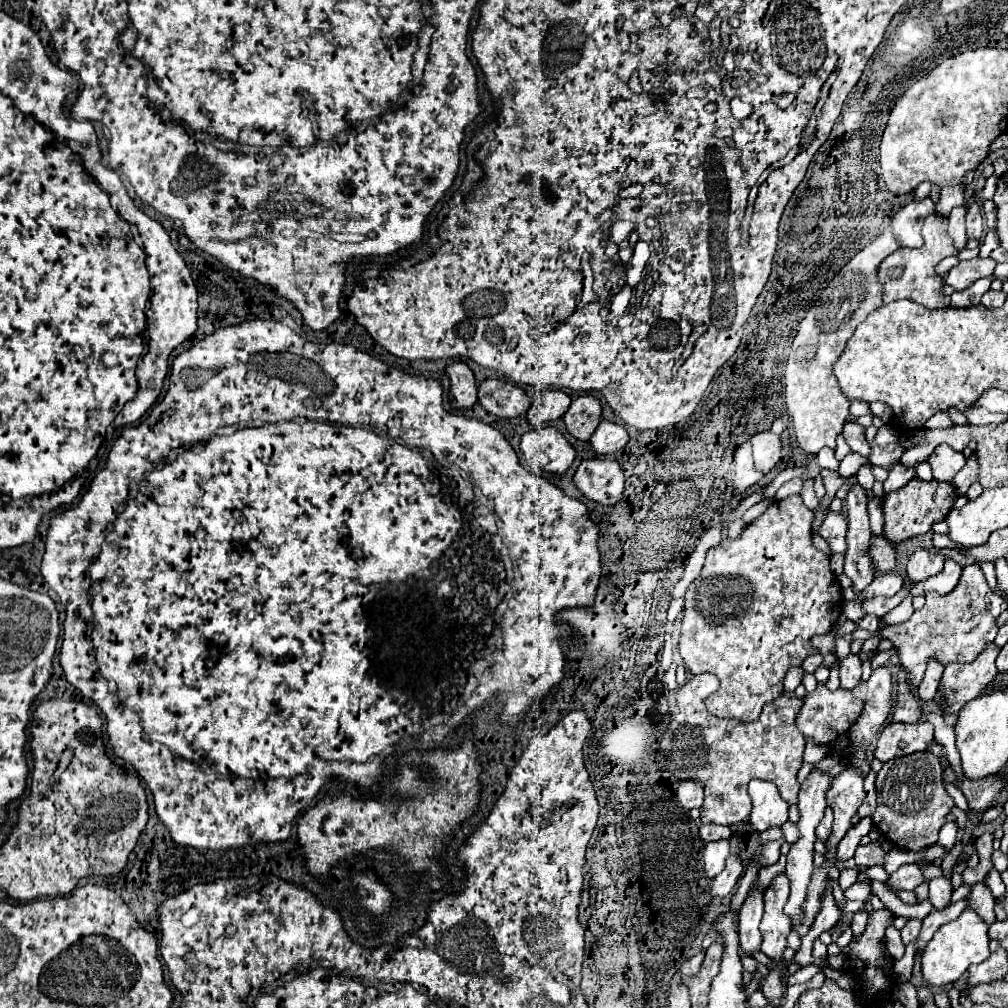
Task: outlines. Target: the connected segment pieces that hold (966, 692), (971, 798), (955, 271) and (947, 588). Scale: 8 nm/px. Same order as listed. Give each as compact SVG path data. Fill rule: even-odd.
M988 643L986 649L972 661L972 663L948 663L938 687L938 695L944 695L944 699L950 703L946 713L956 713L964 703L970 699L976 699L982 689L996 677L996 655L998 655L996 643Z
M992 775L988 779L978 779L978 781L962 779L960 789L966 795L970 809L986 811L988 807L992 807L998 801L1002 785L1004 785L1004 781L1000 777L996 777L996 775Z
M974 257L968 261L960 261L956 267L952 267L946 275L944 275L944 283L952 285L954 291L962 291L966 287L970 287L974 281L978 281L980 277L988 277L994 273L996 261L986 257Z
M946 561L946 563L944 563L944 569L937 575L916 583L906 597L913 600L915 596L924 596L931 591L938 593L938 595L946 595L947 593L950 593L950 591L956 587L958 579L960 579L960 571L962 571L962 567L956 565L954 561ZM948 565L950 565L952 571L944 571Z

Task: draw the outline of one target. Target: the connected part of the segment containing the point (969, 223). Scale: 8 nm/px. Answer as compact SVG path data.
M972 201L968 205L968 209L966 209L966 233L968 233L968 237L980 239L980 235L982 235L982 223L984 223L982 211L980 211L978 203Z

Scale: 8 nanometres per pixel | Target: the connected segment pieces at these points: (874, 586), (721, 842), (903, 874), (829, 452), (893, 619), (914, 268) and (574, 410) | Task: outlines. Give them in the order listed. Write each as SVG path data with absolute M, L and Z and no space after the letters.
M892 571L892 573L876 573L874 581L858 593L852 589L842 589L842 597L846 601L864 601L868 597L894 597L902 589L902 575Z
M718 839L708 841L704 847L704 869L708 877L716 877L730 855L730 839Z
M904 865L898 871L894 871L886 881L892 893L900 893L904 889L916 889L920 883L924 883L924 877L918 865Z
M830 447L822 449L822 451L816 455L816 459L818 459L820 467L826 467L826 469L830 469L830 471L838 471L838 459L836 459L836 455L834 455L834 449L830 449Z
M902 603L898 605L898 607L894 607L890 613L886 613L884 615L884 621L888 623L888 625L896 625L896 623L900 623L900 621L906 621L908 617L914 612L913 604L908 605L908 607L902 607Z
M936 213L928 215L924 221L924 229L922 229L924 245L920 249L898 249L878 265L880 285L884 289L884 295L882 295L884 305L898 301L898 299L910 299L910 301L916 301L918 305L924 305L928 309L942 309L942 307L950 305L950 299L940 295L940 287L944 283L942 283L942 277L936 275L936 265L944 257L956 253L952 239L946 235L946 221L944 219L946 217L936 215Z
M580 395L572 401L562 419L572 437L588 441L600 423L600 415L602 415L600 399L594 395Z

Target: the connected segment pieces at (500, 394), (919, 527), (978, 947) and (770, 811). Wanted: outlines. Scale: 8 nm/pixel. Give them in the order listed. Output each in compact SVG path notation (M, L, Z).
M486 379L478 387L478 401L482 407L498 417L518 417L530 407L528 393L506 379Z
M912 477L904 487L888 493L884 497L884 535L888 541L898 543L902 539L928 533L932 529L932 523L942 521L944 515L952 509L958 493L952 483L948 481L922 481L920 477Z
M968 907L958 919L942 925L934 937L926 943L922 949L920 961L922 961L922 977L926 985L932 987L942 987L948 983L954 983L962 977L962 973L968 969L972 963L982 963L988 959L988 925Z
M752 779L748 785L748 793L752 797L750 823L756 831L780 827L788 819L788 803L780 797L774 783Z

